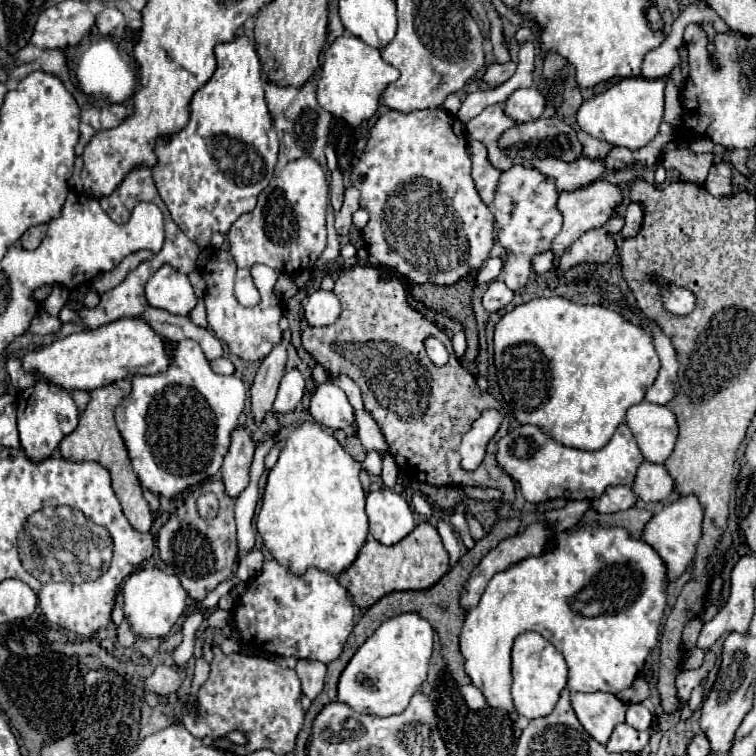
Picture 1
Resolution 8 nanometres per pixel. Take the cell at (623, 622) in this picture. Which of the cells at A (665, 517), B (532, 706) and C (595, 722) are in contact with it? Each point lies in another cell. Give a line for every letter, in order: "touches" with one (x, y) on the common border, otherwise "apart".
A: touches (658, 555)
B: touches (510, 662)
C: touches (594, 691)

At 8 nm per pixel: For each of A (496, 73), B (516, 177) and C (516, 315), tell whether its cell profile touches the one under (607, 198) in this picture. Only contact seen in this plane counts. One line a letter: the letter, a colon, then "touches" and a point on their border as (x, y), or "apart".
A: apart
B: touches (562, 219)
C: apart

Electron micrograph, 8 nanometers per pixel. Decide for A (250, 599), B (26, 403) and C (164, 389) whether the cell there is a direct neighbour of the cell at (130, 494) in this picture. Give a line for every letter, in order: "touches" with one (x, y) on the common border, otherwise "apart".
A: apart
B: touches (68, 434)
C: touches (122, 437)

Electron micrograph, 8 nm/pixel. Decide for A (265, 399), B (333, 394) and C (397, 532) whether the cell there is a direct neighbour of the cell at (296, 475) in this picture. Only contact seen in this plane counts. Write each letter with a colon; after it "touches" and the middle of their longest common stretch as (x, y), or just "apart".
A: apart
B: touches (320, 424)
C: touches (366, 514)

